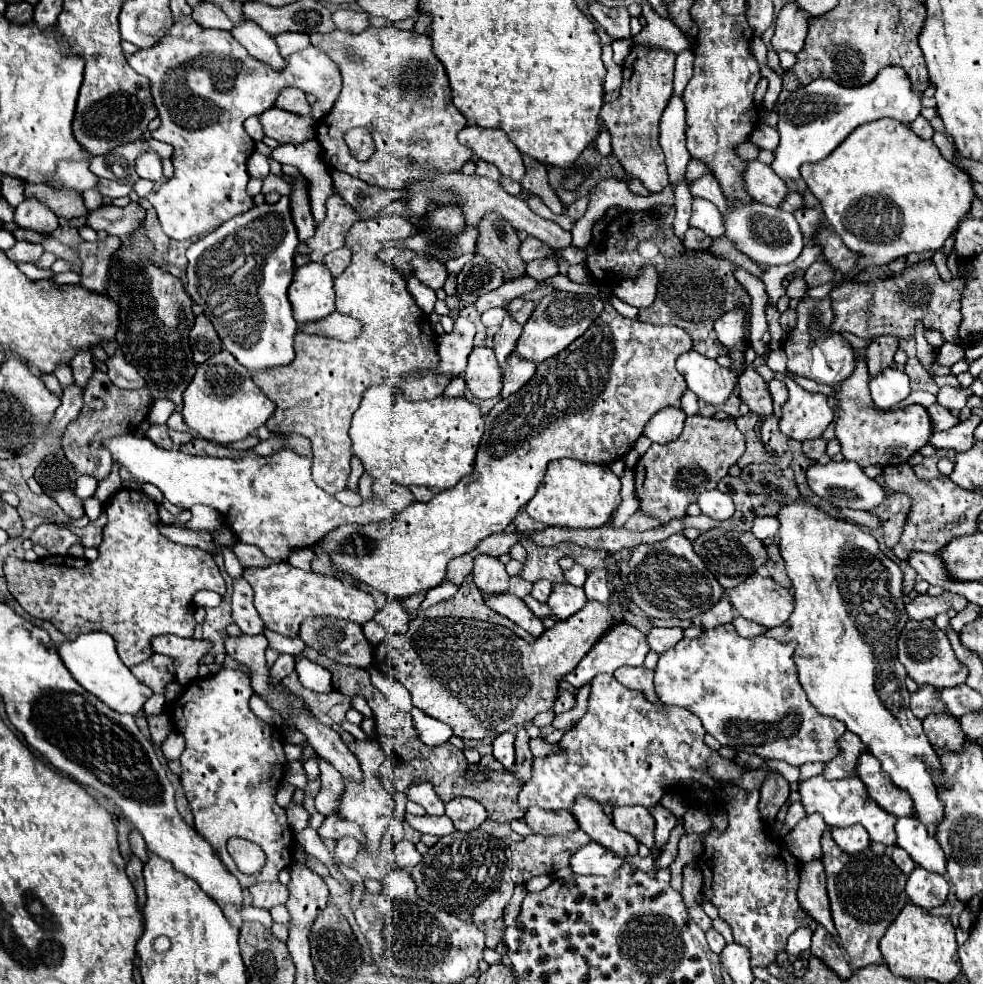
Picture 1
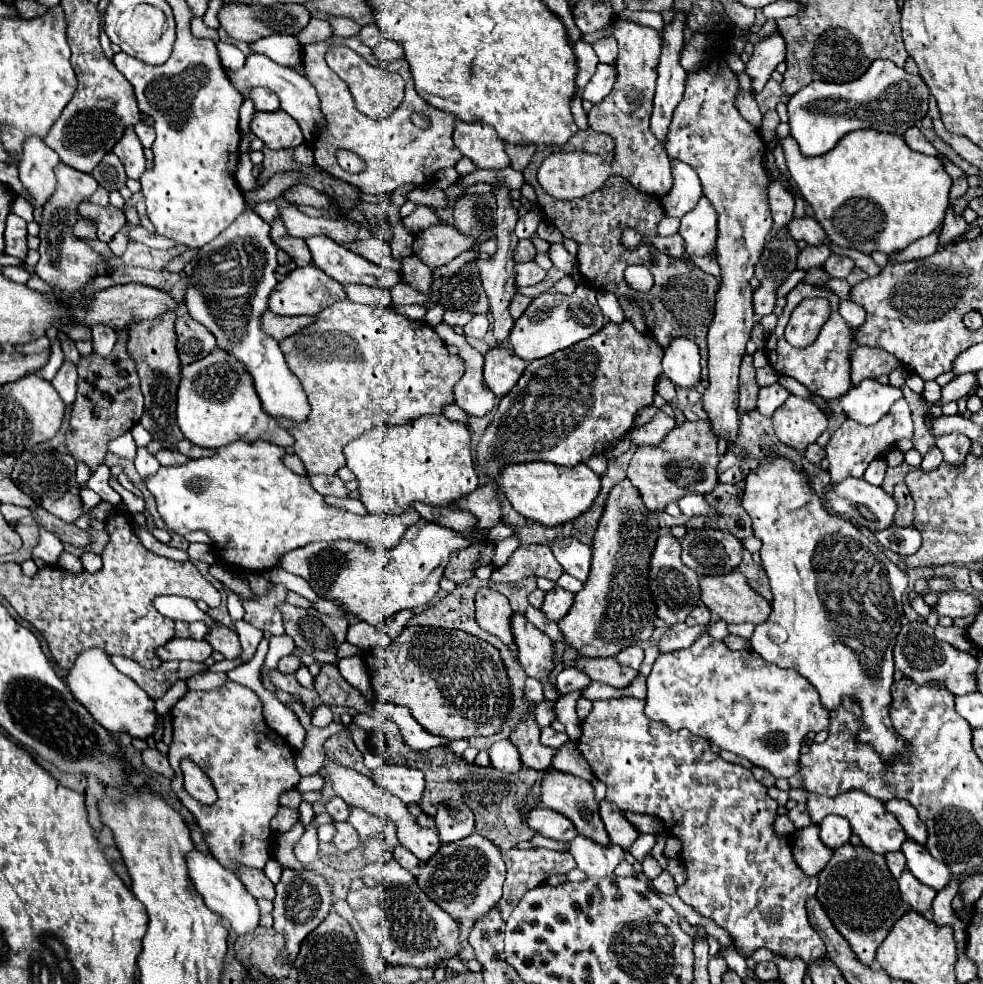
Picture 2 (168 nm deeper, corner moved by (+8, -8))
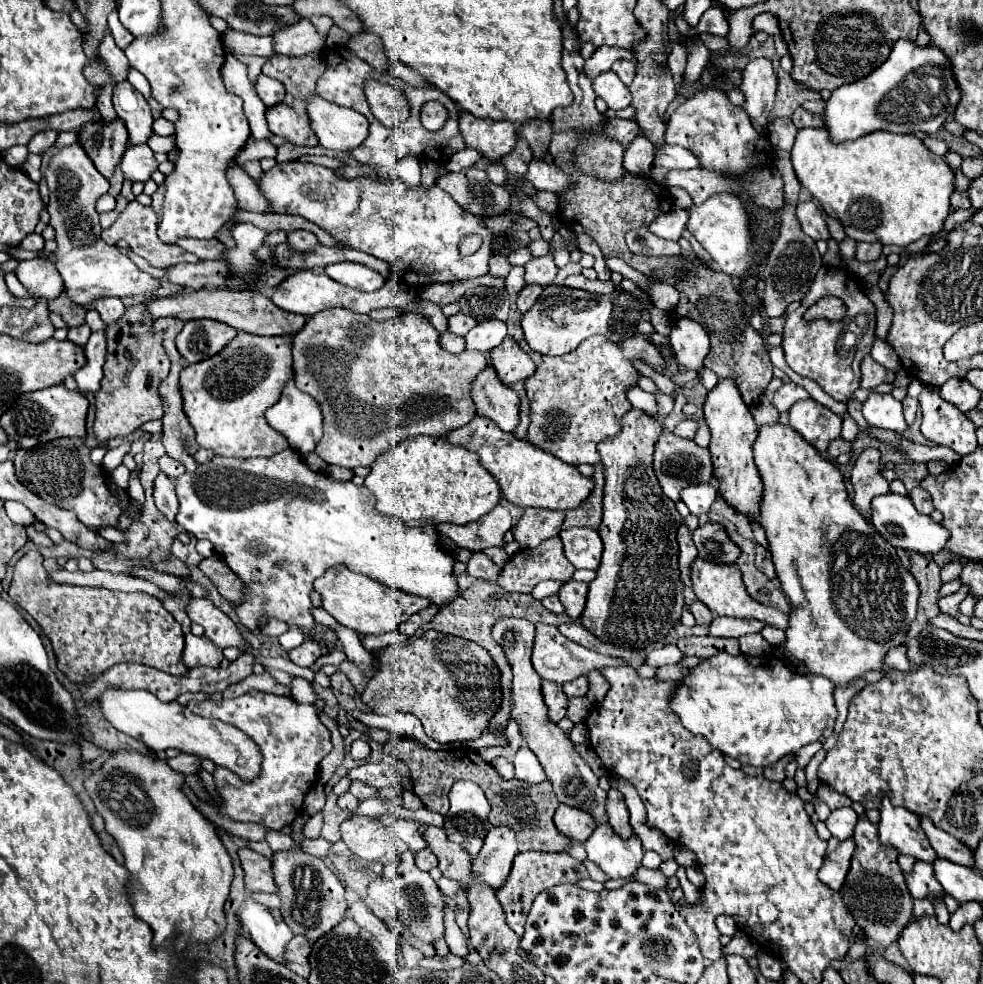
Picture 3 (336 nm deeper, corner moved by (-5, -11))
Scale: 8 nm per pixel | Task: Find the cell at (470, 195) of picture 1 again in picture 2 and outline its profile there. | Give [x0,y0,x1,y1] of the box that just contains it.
[551,243,577,275]

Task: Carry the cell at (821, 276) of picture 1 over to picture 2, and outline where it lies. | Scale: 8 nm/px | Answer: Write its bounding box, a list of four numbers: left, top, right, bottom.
[823,255,853,279]

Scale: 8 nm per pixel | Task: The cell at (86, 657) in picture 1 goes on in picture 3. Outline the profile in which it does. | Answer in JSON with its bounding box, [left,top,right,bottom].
[100,690,262,782]

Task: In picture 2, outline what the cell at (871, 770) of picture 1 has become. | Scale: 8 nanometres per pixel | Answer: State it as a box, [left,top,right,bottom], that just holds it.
[883,799,927,845]

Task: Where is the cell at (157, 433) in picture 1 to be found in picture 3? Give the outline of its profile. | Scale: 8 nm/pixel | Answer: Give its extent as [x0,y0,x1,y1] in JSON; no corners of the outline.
[154,474,178,522]

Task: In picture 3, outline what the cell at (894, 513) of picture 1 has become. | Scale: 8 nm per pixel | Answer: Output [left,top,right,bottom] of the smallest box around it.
[910,486,934,514]

